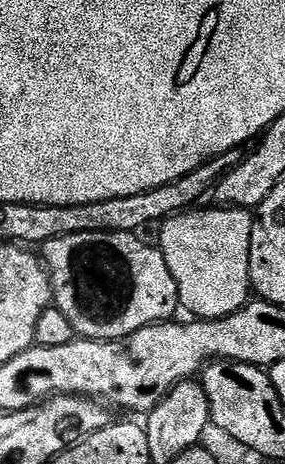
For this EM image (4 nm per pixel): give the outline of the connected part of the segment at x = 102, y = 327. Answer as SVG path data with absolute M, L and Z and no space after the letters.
M101 230L100 232L80 232L79 234L69 234L68 236L53 238L45 242L41 247L40 254L44 259L44 265L50 275L53 305L57 306L60 312L64 312L64 316L68 316L68 321L72 323L74 333L79 339L89 340L91 342L115 342L118 338L132 336L132 332L136 332L145 326L154 326L157 322L169 322L177 315L174 313L179 313L178 285L168 268L168 264L164 260L161 249L157 245L149 246L148 243L141 242L138 237L139 235L137 233L125 234L124 232L108 232L107 230Z

